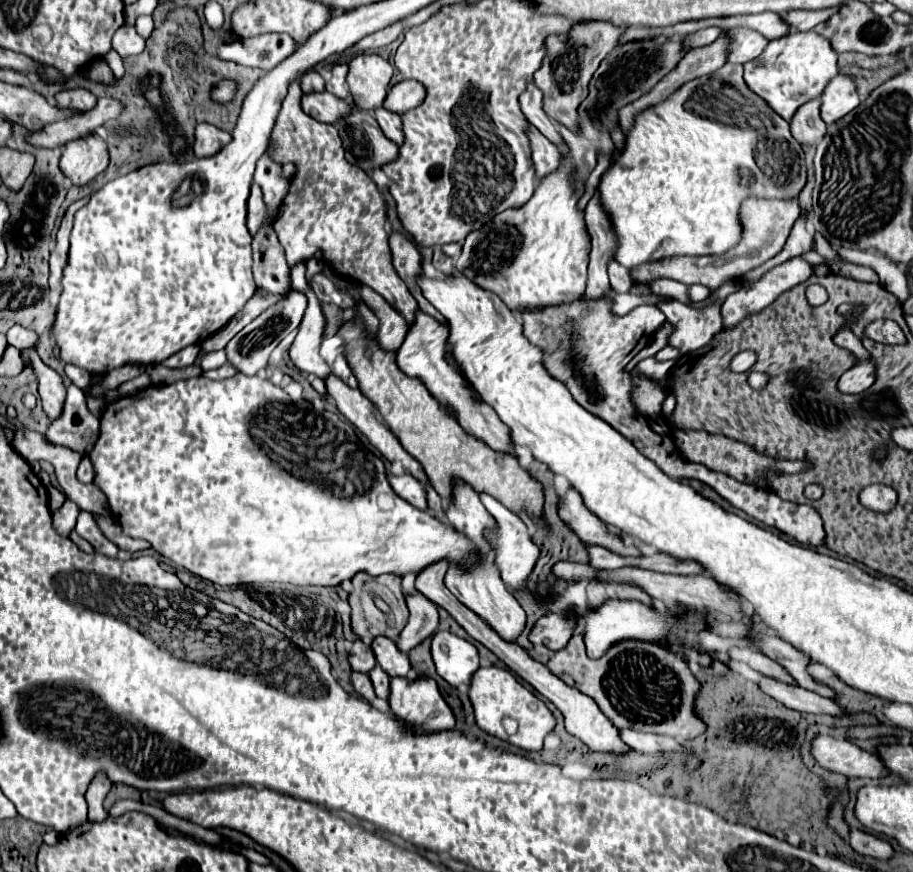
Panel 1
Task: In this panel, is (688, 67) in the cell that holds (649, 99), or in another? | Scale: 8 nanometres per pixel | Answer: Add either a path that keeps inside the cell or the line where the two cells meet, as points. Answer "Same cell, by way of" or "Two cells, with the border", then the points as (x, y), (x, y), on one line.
Same cell, by way of (669, 85)

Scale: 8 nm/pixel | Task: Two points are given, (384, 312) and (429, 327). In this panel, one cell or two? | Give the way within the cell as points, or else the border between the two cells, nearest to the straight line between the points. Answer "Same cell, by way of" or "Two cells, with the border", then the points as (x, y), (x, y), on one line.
Two cells, with the border (396, 353), (398, 352), (398, 349), (402, 346), (402, 343), (406, 338), (406, 333), (408, 333), (409, 329), (409, 324)

